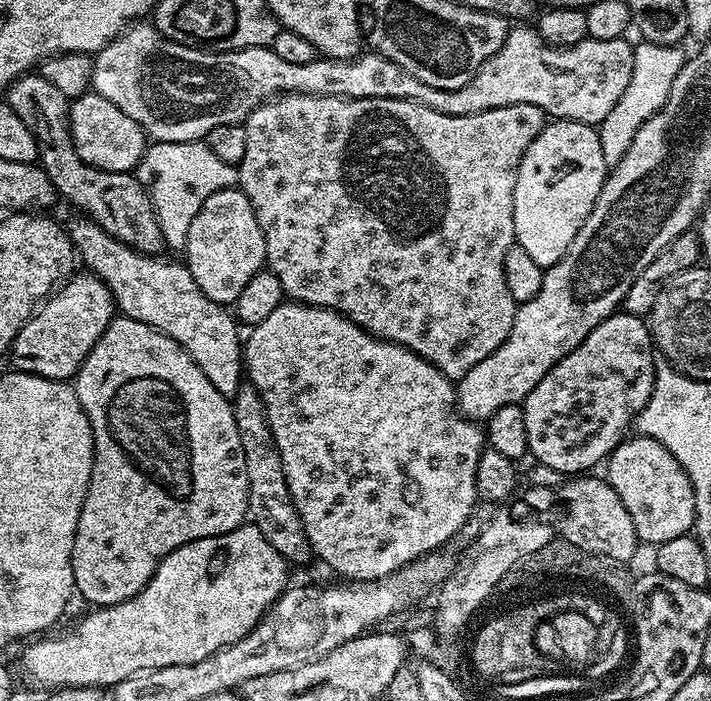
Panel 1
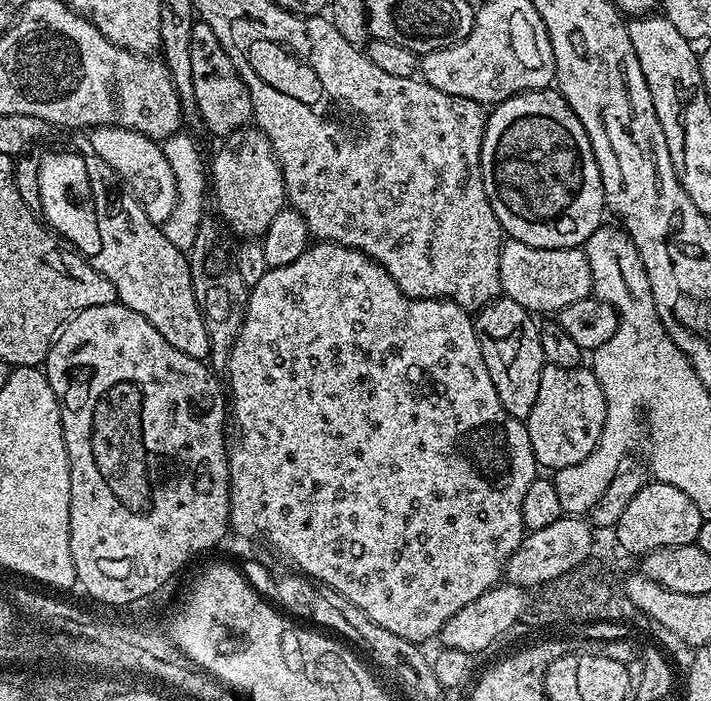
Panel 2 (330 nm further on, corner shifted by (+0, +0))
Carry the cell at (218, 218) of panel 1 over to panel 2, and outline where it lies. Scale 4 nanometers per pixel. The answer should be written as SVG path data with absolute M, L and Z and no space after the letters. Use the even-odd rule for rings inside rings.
M245 126L223 137L216 157L210 160L210 192L216 195L215 215L229 232L240 238L260 238L274 214L285 207L284 179L270 142L255 126Z

